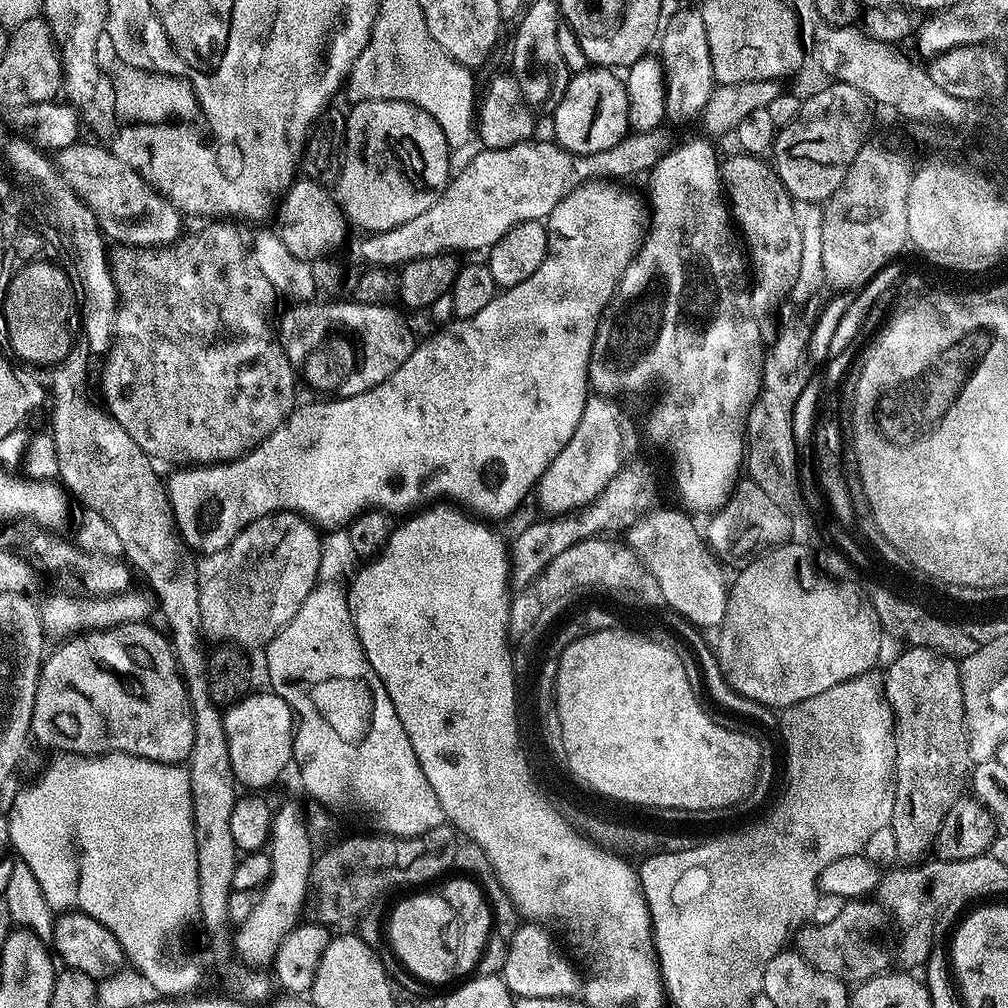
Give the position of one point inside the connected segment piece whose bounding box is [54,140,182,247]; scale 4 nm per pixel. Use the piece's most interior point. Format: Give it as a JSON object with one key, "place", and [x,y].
{"place":[128,211]}

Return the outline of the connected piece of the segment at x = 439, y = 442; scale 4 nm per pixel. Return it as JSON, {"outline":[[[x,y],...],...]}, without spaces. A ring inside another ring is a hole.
{"outline":[[[592,178],[569,188],[548,215],[546,221],[548,249],[546,258],[542,258],[542,266],[538,266],[538,270],[534,270],[534,274],[530,274],[526,282],[518,282],[518,286],[497,291],[496,297],[484,309],[478,310],[478,314],[465,320],[453,319],[445,323],[439,329],[441,332],[434,333],[429,340],[421,339],[410,354],[410,358],[406,358],[406,362],[402,362],[402,366],[398,366],[398,370],[394,370],[394,374],[390,374],[386,382],[362,394],[340,396],[335,398],[336,400],[324,400],[321,404],[308,404],[301,412],[300,409],[293,410],[283,426],[274,430],[255,448],[248,449],[240,459],[232,460],[229,464],[188,466],[183,470],[173,471],[176,473],[166,480],[168,500],[172,504],[175,527],[180,529],[180,537],[185,544],[196,554],[223,553],[247,524],[272,512],[298,512],[305,520],[312,521],[321,529],[340,527],[343,529],[360,513],[367,512],[369,509],[379,509],[387,514],[395,514],[394,512],[408,514],[413,510],[435,505],[437,502],[451,502],[485,521],[500,522],[514,512],[520,504],[525,503],[533,489],[539,485],[542,474],[548,469],[550,462],[558,458],[562,446],[570,442],[574,429],[578,427],[582,410],[590,395],[588,363],[592,357],[592,347],[597,340],[594,329],[601,323],[602,313],[611,305],[612,296],[616,292],[616,287],[620,285],[624,271],[639,255],[650,232],[650,212],[645,201],[643,204],[634,193],[623,192],[620,187],[621,185],[616,182]]]}

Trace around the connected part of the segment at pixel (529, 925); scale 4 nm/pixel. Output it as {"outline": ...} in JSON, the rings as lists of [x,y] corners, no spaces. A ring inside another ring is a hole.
{"outline":[[[524,922],[517,927],[508,947],[509,956],[506,958],[506,966],[502,973],[502,979],[514,994],[528,998],[548,998],[550,996],[572,998],[581,991],[582,984],[578,979],[577,969],[575,967],[572,969],[568,965],[569,957],[567,955],[564,957],[556,949],[556,944],[551,938],[553,939],[543,927],[532,922]]]}

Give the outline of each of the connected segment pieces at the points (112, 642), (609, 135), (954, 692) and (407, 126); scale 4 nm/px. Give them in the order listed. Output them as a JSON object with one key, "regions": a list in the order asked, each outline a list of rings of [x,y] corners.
{"regions":[[[[119,624],[117,628],[77,634],[65,639],[57,652],[49,651],[36,687],[31,735],[64,754],[128,752],[154,762],[183,765],[194,746],[192,707],[169,637],[150,625]]],[[[589,66],[569,79],[562,102],[551,113],[552,128],[556,131],[555,143],[576,156],[598,154],[610,150],[630,132],[628,85],[615,71],[599,66]]],[[[908,646],[905,649],[883,677],[884,696],[892,707],[892,716],[896,722],[896,789],[890,827],[894,830],[900,860],[905,865],[916,866],[929,855],[928,851],[933,851],[940,823],[946,814],[950,814],[950,806],[954,806],[954,802],[965,795],[970,780],[970,761],[968,733],[964,730],[959,663],[951,656],[943,656],[941,652],[932,652],[928,648]]],[[[371,100],[351,105],[344,121],[342,163],[334,181],[335,195],[349,225],[353,229],[361,228],[364,234],[385,232],[402,226],[402,222],[410,222],[410,218],[418,218],[422,210],[430,210],[430,206],[438,202],[446,183],[444,152],[442,126],[438,126],[426,110],[401,100]]]]}

